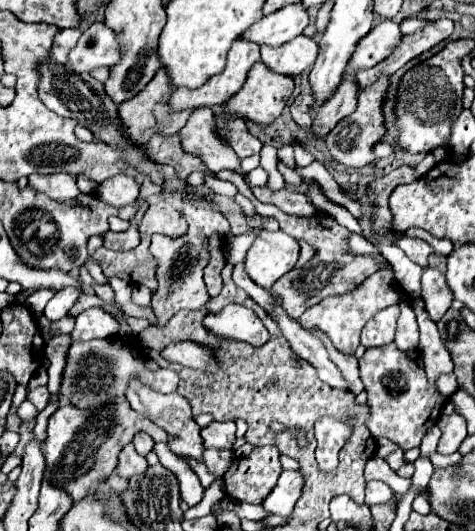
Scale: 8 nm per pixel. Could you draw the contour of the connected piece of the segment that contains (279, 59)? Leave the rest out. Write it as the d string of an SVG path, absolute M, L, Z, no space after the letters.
M301 34L279 48L261 46L261 62L277 74L299 76L301 72L313 66L317 52L319 52L319 44L313 38Z

